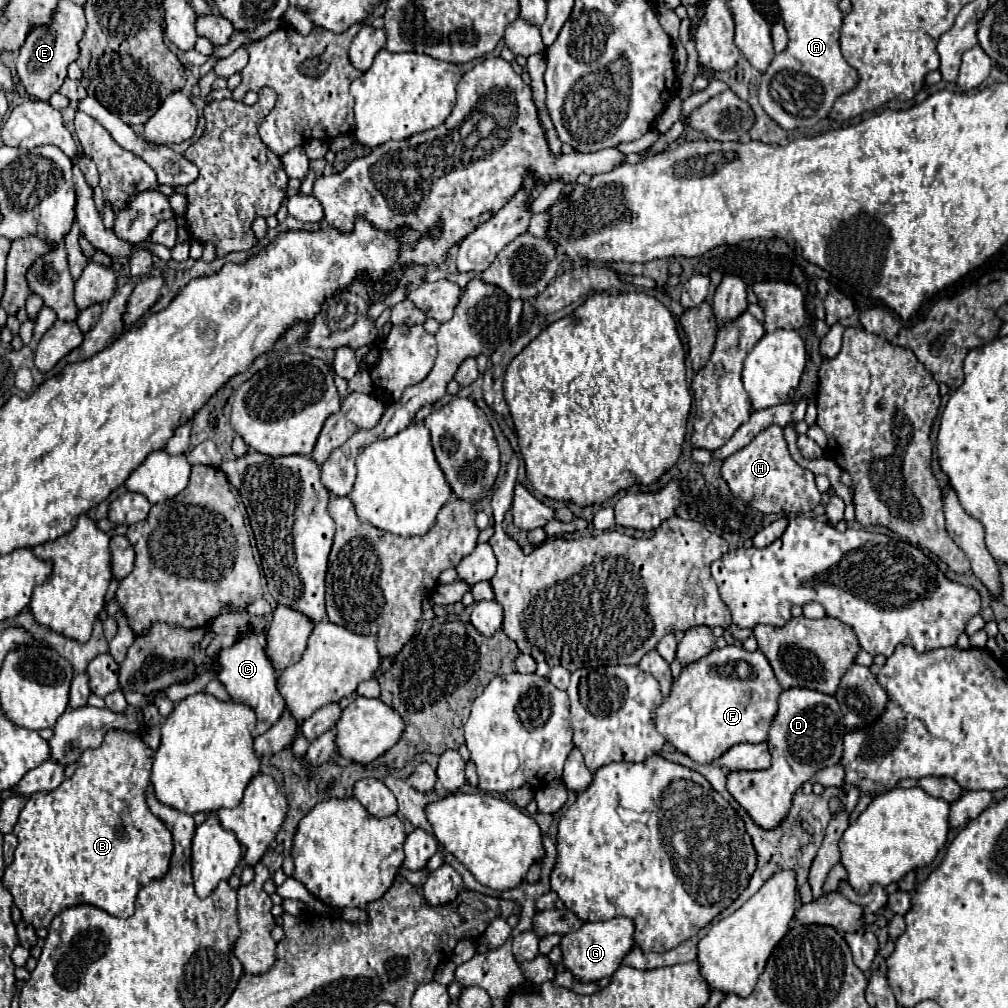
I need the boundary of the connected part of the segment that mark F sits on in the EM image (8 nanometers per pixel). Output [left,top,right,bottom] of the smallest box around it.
[656,644,782,764]

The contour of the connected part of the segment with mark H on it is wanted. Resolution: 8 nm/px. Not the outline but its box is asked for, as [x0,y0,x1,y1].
[720,426,820,514]

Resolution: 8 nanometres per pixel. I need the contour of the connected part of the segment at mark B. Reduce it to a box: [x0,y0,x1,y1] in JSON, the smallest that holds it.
[4,730,172,928]

